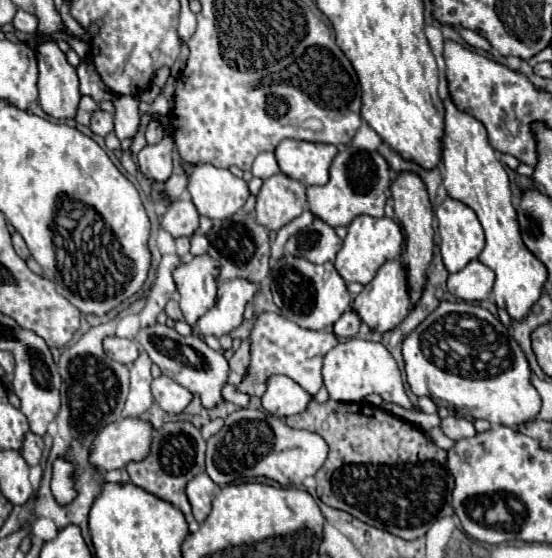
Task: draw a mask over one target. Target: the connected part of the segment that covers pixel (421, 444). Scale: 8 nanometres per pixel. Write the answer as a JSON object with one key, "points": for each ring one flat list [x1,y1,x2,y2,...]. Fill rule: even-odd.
{"points":[[310,401,308,409,300,415,288,417,286,423,294,429,304,429,318,433,330,447,328,457,326,457,326,469,322,467,314,477,316,477,316,493,320,501,326,505,346,511,354,515,356,519,374,525,378,529,390,531,402,539,418,539,422,537,430,525,440,519,440,517,450,517,452,515,452,503,448,501,450,497,450,477,444,465,446,451,436,447,418,427,412,423,394,417,392,413,384,411,382,407,372,407,372,405,358,405,358,403,338,403,338,401,328,401,328,403,318,403]]}

